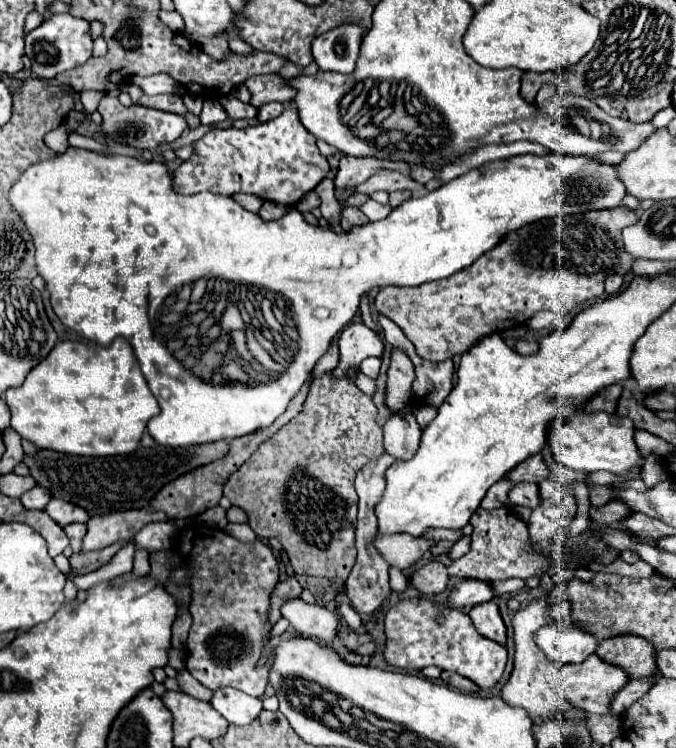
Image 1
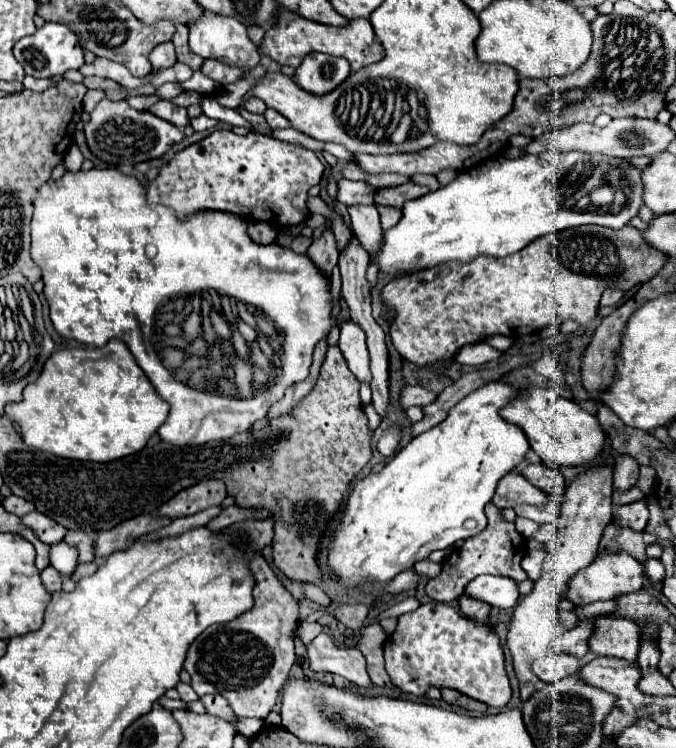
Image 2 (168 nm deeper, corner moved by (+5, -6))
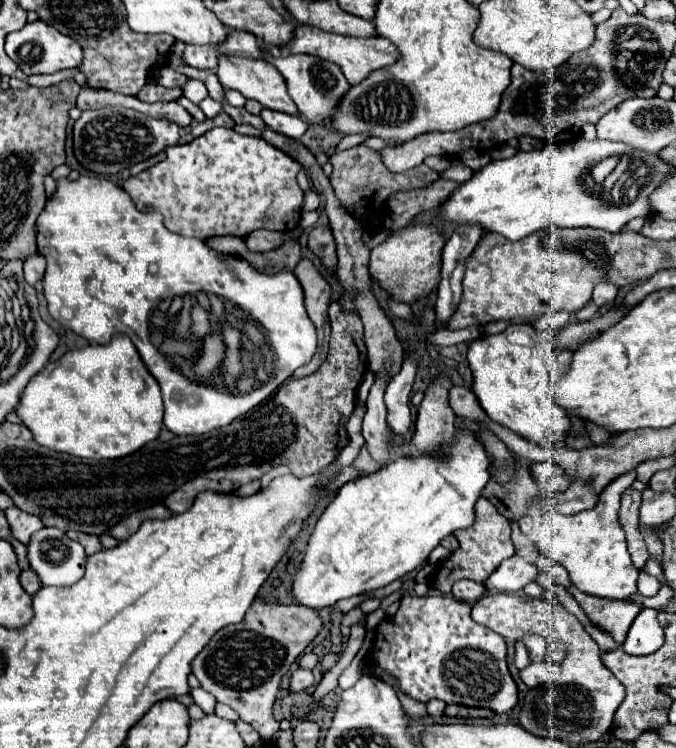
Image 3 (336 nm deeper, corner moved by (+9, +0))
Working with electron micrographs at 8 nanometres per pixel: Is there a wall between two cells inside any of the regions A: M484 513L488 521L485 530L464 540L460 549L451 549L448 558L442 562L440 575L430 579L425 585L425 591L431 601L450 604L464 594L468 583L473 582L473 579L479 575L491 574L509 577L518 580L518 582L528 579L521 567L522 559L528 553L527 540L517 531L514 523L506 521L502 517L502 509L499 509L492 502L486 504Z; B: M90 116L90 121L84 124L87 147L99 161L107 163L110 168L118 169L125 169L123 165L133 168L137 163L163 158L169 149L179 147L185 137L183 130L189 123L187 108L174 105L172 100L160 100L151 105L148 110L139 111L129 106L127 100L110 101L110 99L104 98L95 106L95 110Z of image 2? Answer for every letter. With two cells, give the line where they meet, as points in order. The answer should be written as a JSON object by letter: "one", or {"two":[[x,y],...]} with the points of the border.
{"A":"one","B":{"two":[[148,109],[150,112],[182,130]]}}

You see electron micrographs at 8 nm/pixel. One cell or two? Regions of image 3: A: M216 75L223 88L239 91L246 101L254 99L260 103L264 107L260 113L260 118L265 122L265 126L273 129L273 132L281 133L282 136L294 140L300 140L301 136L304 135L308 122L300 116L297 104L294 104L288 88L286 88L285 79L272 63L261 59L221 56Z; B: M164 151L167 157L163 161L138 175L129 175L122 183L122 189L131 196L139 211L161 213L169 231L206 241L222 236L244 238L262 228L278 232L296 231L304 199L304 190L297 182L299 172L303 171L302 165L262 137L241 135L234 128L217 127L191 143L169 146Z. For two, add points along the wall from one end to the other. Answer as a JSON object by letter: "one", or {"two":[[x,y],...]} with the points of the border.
{"A":{"two":[[264,108],[279,110],[300,117]]},"B":"one"}

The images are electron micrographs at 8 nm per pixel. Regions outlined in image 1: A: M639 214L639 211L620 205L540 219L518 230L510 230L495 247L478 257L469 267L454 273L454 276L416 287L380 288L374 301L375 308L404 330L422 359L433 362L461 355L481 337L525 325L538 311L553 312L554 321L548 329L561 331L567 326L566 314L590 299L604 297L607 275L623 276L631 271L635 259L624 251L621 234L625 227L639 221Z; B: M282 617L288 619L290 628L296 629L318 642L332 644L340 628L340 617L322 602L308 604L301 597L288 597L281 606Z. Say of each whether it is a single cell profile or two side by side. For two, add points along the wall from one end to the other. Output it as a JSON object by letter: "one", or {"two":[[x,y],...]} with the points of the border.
{"A":"one","B":"one"}

